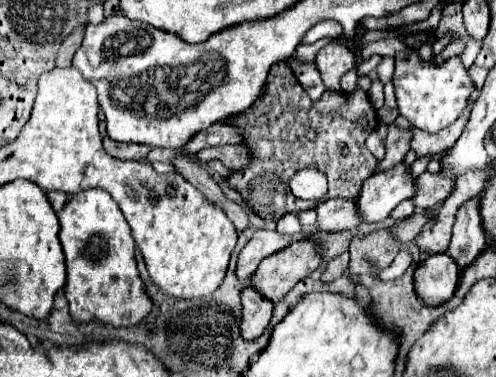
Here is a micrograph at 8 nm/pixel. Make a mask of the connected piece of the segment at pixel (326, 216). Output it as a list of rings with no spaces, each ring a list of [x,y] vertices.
[[[336,198],[326,200],[316,206],[318,212],[318,230],[352,230],[362,222],[362,216],[356,206],[356,198]]]

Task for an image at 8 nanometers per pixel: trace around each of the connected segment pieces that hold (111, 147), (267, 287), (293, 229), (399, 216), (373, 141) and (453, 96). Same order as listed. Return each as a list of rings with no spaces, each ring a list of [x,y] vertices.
[[[104,138],[104,148],[110,156],[120,160],[144,160],[146,154],[152,150],[144,144],[122,144],[122,142],[114,142],[112,138]]]
[[[310,238],[294,240],[288,248],[264,258],[252,274],[252,284],[272,302],[280,302],[300,280],[322,264],[322,254]]]
[[[288,212],[288,214],[284,214],[284,216],[278,220],[276,230],[278,230],[278,232],[284,232],[284,234],[288,234],[288,236],[300,234],[302,224],[300,224],[300,220],[298,220],[298,214],[296,214],[296,212]]]
[[[412,200],[400,202],[400,204],[390,212],[390,216],[392,216],[394,220],[404,220],[404,218],[408,218],[408,216],[412,216],[412,214],[414,214],[414,202],[412,202]]]
[[[378,126],[378,128],[368,136],[368,140],[366,140],[368,150],[370,150],[378,160],[384,158],[384,138],[386,138],[386,132],[388,132],[386,126]]]
[[[408,48],[406,52],[396,54],[396,70],[392,78],[396,100],[400,114],[410,120],[414,128],[426,130],[426,132],[440,132],[448,124],[452,124],[460,112],[464,110],[474,84],[458,56],[446,58],[444,62],[436,64],[436,56],[430,60],[424,60],[418,50]]]

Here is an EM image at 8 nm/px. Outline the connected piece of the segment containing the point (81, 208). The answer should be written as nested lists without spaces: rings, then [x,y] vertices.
[[[100,188],[70,198],[60,218],[60,242],[66,256],[66,298],[76,322],[98,320],[112,326],[140,324],[152,310],[134,258],[130,226],[118,204]]]

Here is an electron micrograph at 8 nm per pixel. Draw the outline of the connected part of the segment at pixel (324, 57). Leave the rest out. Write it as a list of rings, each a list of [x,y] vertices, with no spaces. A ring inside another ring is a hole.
[[[338,42],[326,44],[316,54],[316,66],[318,66],[328,90],[340,90],[340,84],[338,84],[340,76],[350,72],[350,68],[354,64],[356,64],[356,56],[352,54],[352,50]]]

